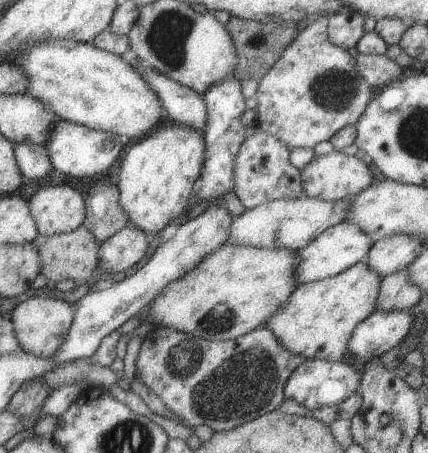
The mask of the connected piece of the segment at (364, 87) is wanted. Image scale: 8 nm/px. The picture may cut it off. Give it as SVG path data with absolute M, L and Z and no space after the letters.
M326 16L314 18L302 25L297 38L281 54L273 68L261 78L254 98L258 101L259 124L257 129L278 138L289 150L314 148L323 140L330 138L344 126L356 126L365 107L373 100L376 91L361 78L355 66L355 58L347 50L334 45L328 37Z

